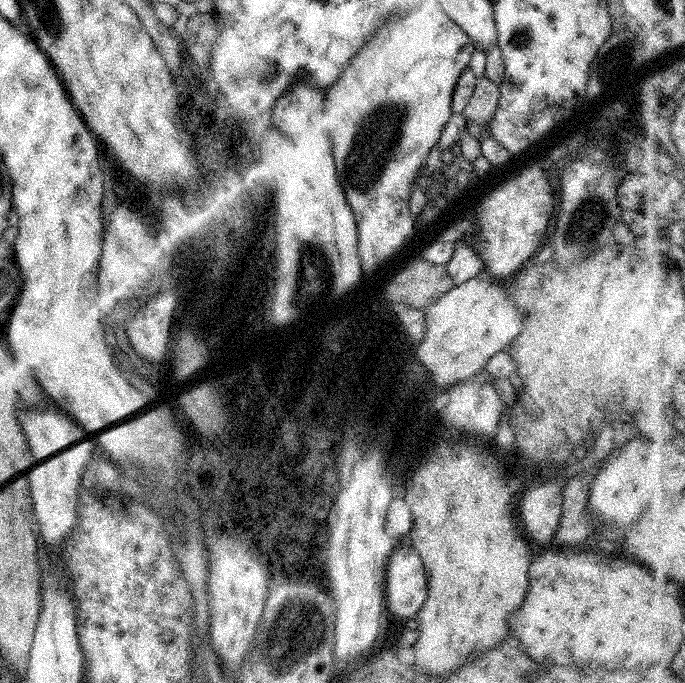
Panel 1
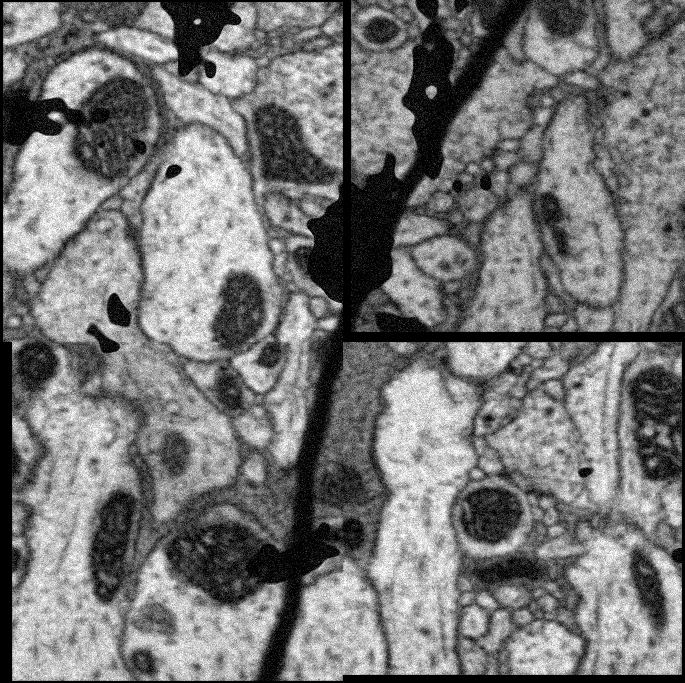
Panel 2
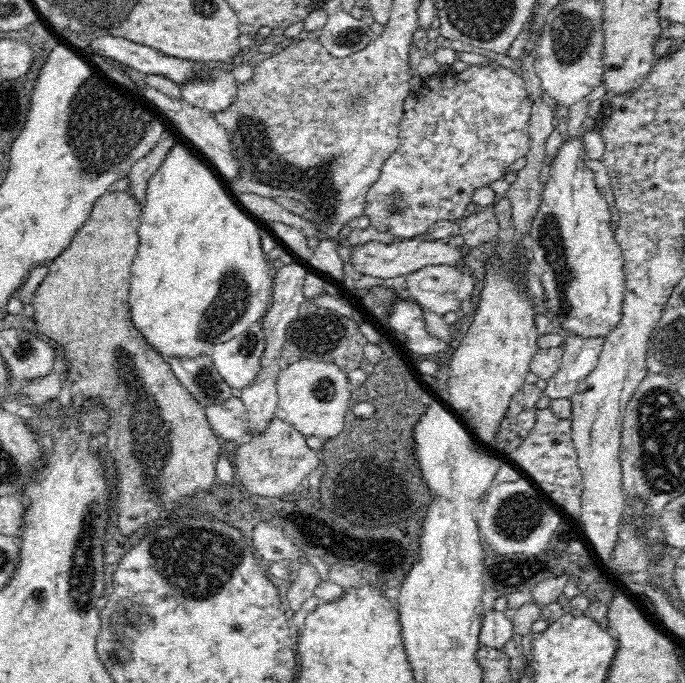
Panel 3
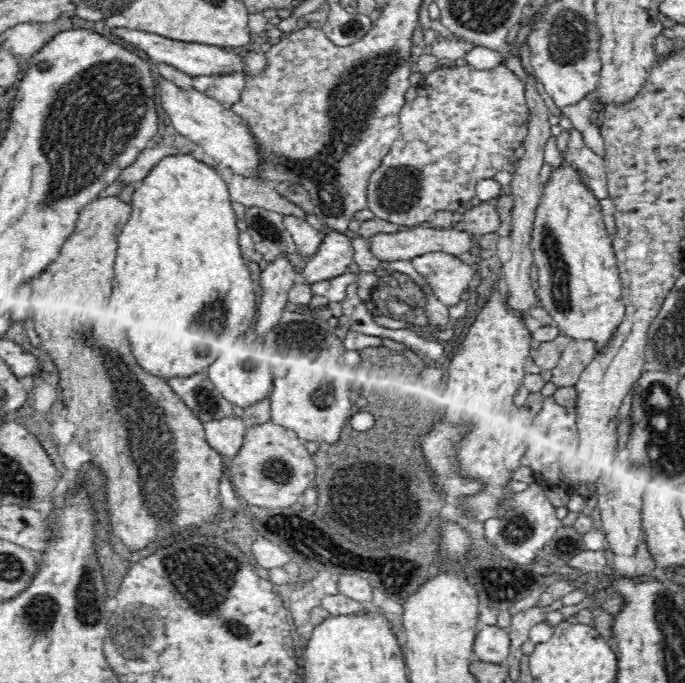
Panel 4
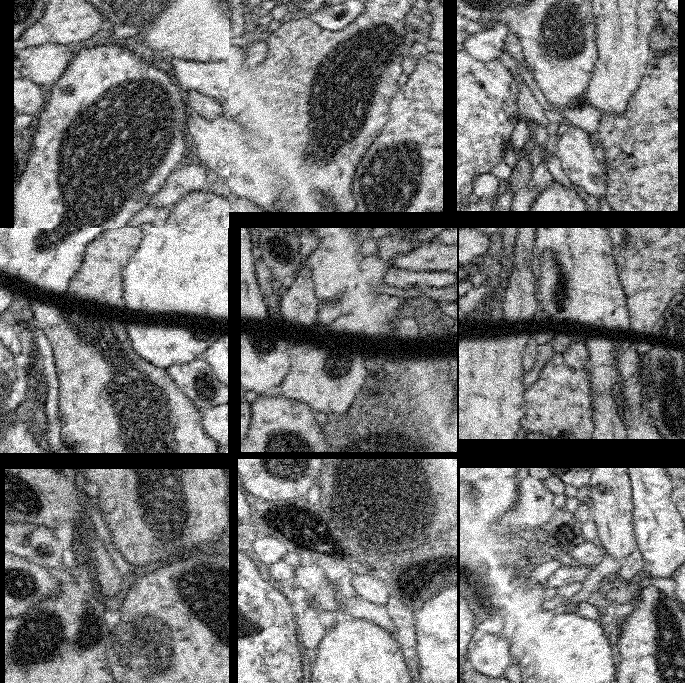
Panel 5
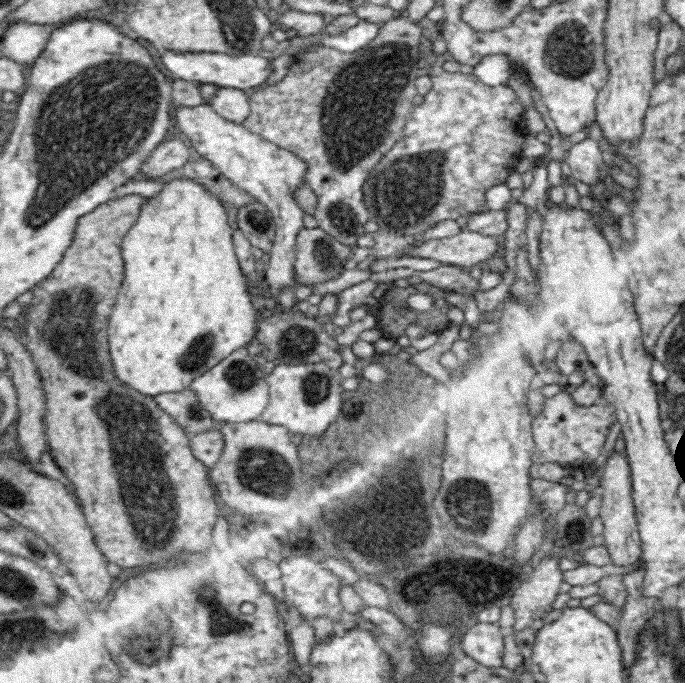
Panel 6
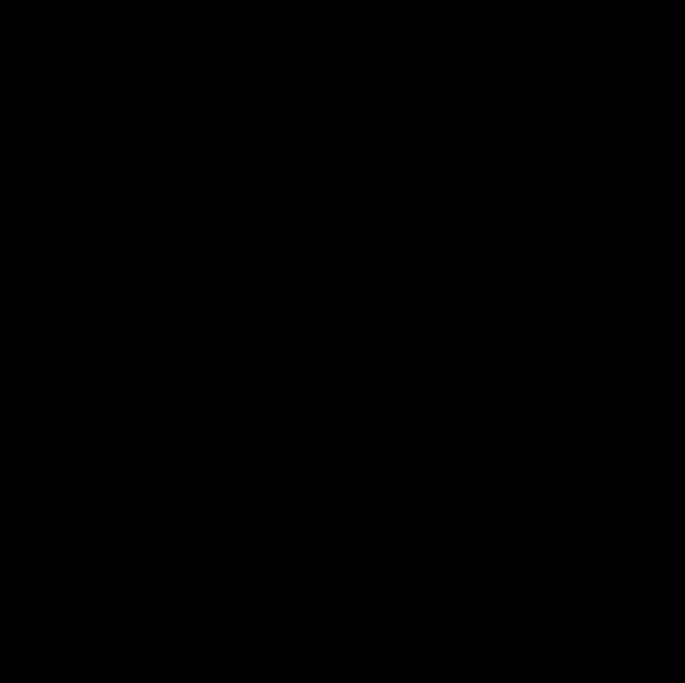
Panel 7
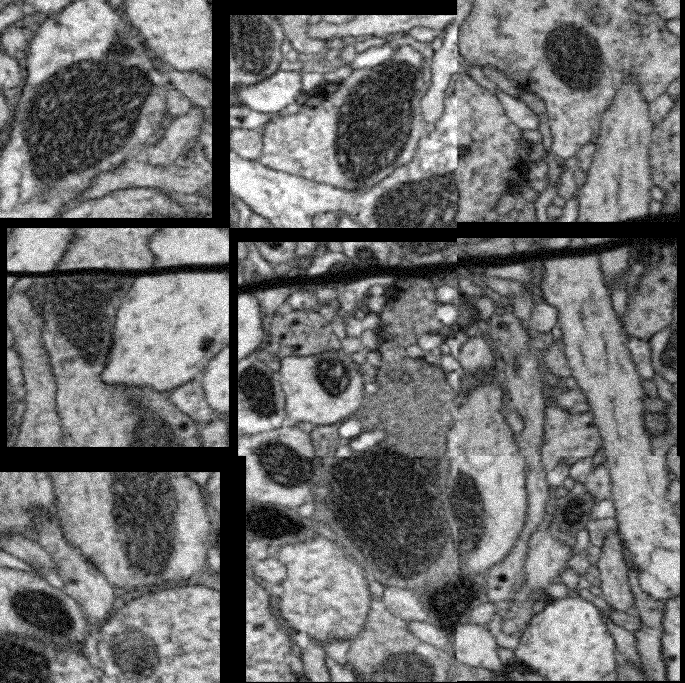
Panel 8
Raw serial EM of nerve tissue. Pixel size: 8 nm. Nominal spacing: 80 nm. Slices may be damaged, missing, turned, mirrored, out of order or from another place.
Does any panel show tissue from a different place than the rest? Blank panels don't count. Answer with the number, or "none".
1

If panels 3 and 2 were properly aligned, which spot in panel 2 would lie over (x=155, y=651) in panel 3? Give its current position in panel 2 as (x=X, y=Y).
(x=185, y=657)

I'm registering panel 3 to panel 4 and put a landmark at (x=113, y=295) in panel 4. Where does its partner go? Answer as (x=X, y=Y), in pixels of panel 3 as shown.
(x=131, y=286)

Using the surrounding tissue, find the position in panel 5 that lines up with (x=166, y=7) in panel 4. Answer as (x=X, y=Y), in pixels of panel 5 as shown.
(x=192, y=24)

